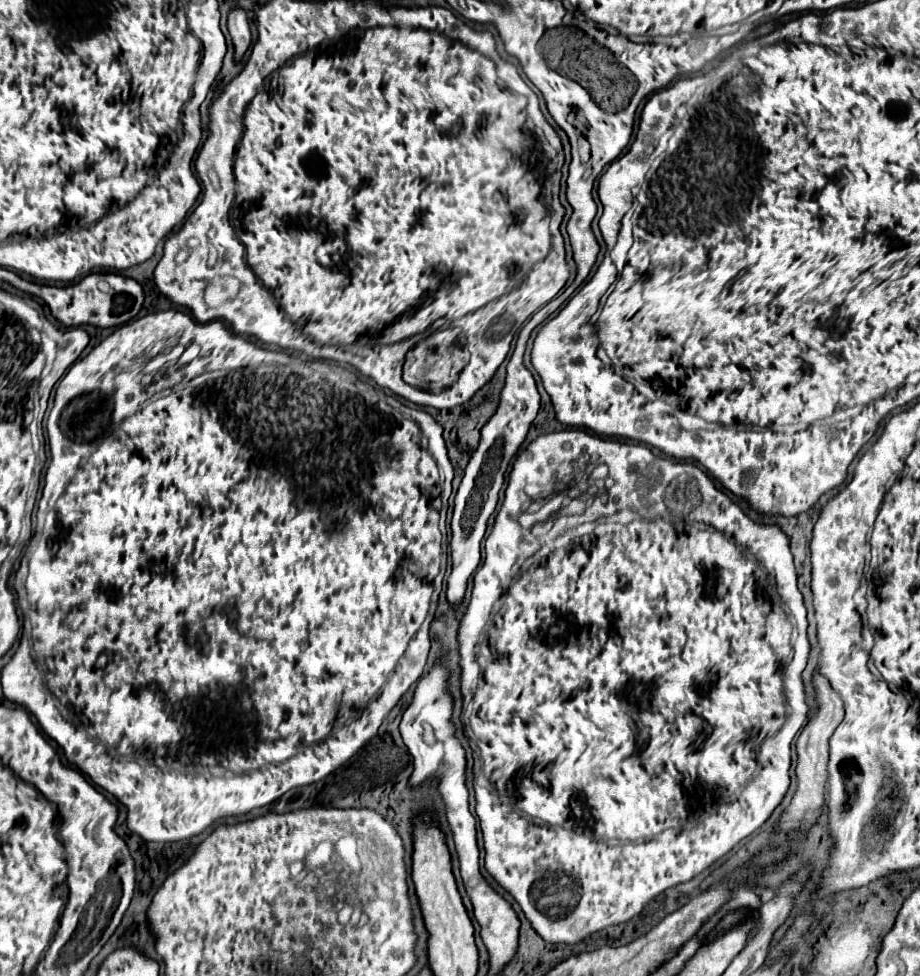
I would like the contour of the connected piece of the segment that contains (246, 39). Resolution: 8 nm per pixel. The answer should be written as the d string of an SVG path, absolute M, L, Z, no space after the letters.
M233 8L227 14L227 28L235 46L235 58L241 60L241 56L245 54L249 42L251 42L251 30L247 24L247 16L241 8Z

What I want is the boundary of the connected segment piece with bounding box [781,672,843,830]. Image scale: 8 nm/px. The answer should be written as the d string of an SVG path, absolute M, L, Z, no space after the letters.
M821 672L813 674L813 690L815 690L815 700L819 704L817 712L809 718L807 726L801 730L797 738L797 754L799 754L799 764L797 764L797 792L793 796L793 802L781 816L781 828L783 830L795 830L795 828L809 828L811 824L817 822L817 816L821 814L821 806L825 800L825 786L827 786L827 762L829 762L829 736L833 730L841 724L843 720L843 700L841 696L827 684L827 678Z

